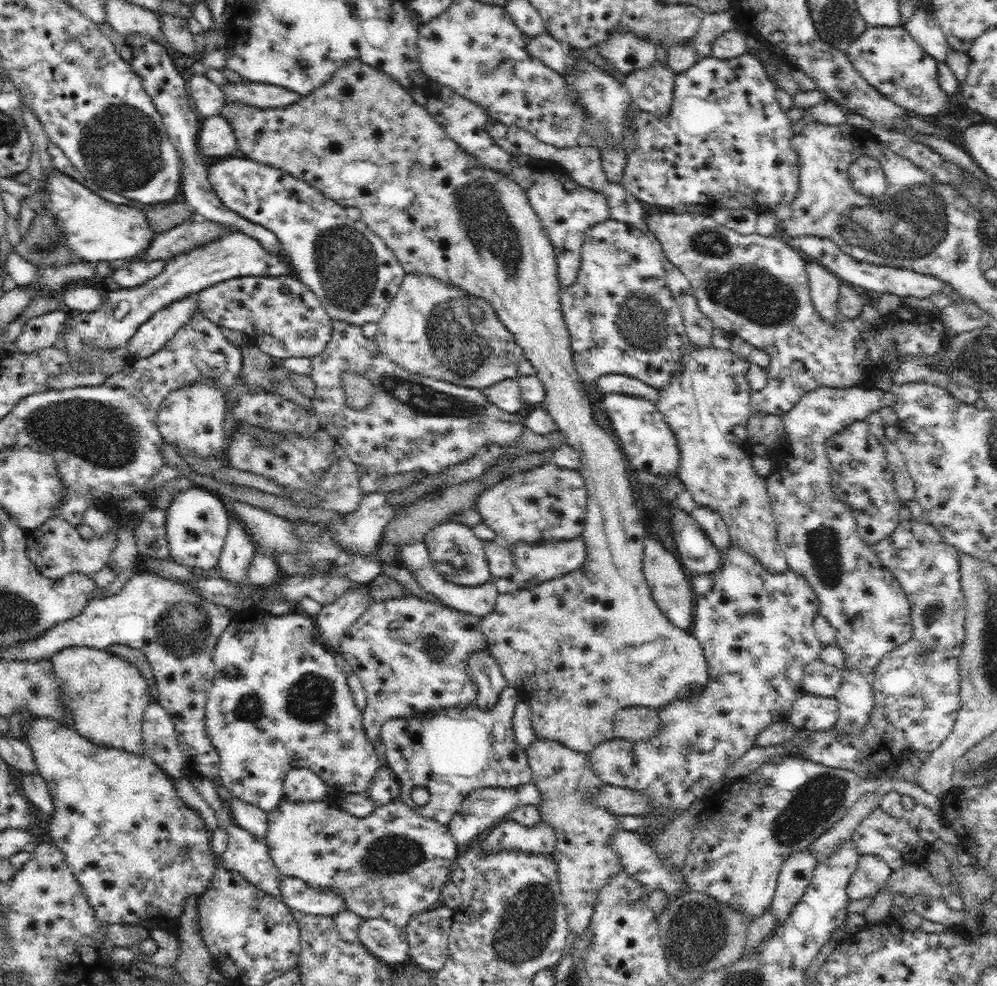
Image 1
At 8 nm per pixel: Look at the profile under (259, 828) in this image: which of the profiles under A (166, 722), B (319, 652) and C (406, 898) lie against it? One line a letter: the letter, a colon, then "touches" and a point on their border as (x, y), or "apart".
A: apart
B: touches (250, 803)
C: touches (267, 825)

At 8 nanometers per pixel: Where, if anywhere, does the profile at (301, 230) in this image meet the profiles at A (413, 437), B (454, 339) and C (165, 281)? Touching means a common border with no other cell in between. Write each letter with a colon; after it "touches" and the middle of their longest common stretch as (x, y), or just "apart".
A: touches (347, 322)
B: touches (392, 298)
C: touches (289, 262)

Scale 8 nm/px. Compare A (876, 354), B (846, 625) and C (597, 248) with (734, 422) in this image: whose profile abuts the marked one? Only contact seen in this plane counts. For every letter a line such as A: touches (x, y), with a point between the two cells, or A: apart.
A: touches (749, 402)
B: touches (776, 525)
C: touches (679, 368)

